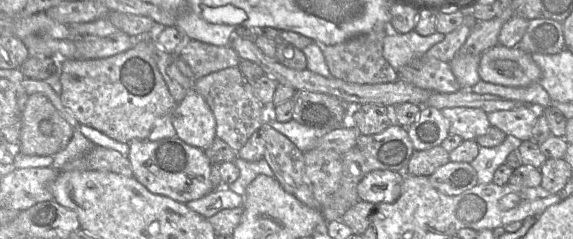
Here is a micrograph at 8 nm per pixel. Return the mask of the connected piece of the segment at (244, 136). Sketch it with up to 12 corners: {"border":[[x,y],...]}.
{"border":[[239,67],[203,76],[194,89],[216,137],[239,151],[267,122]]}

